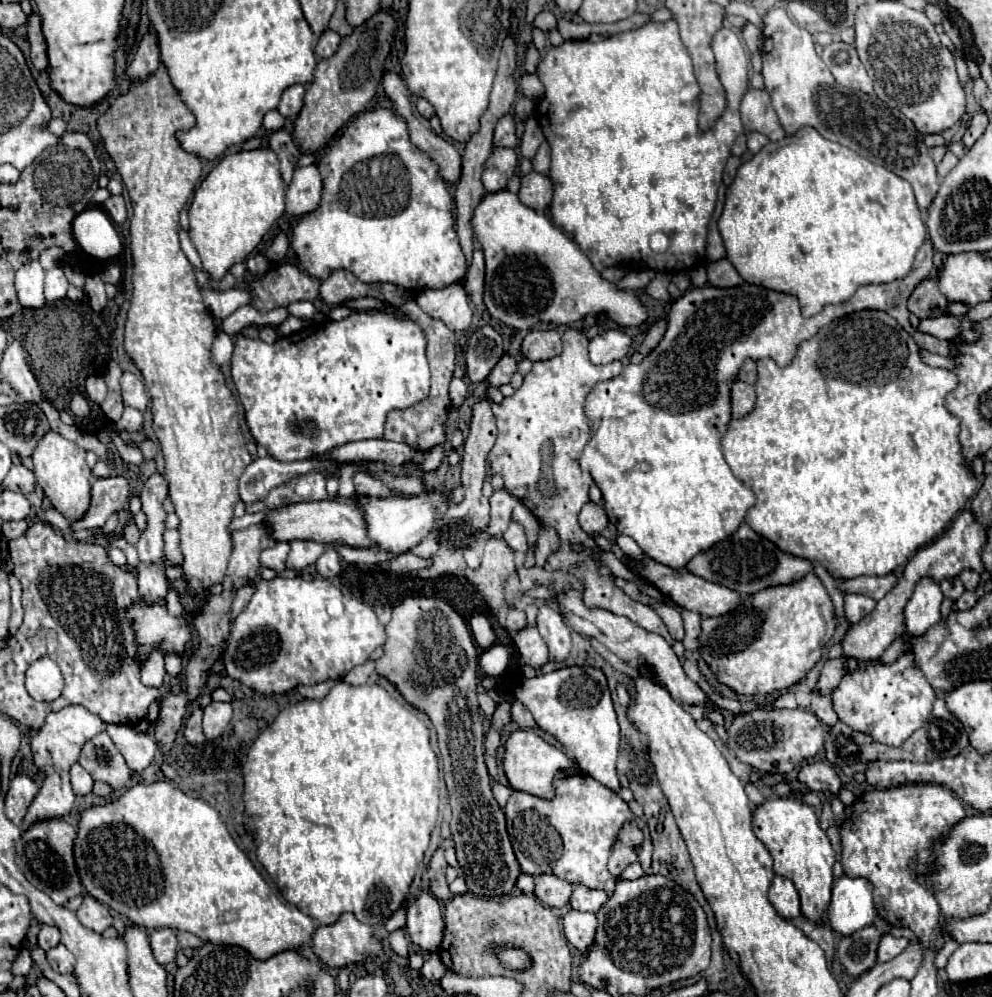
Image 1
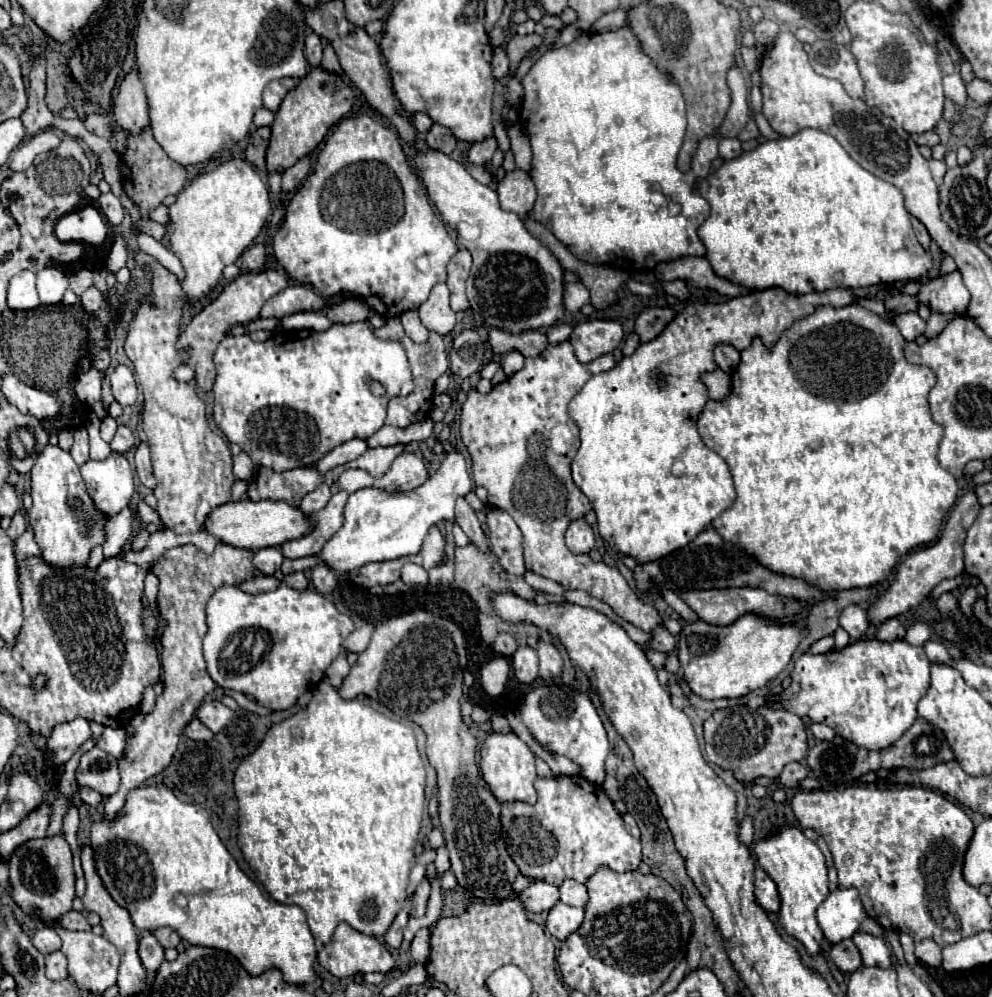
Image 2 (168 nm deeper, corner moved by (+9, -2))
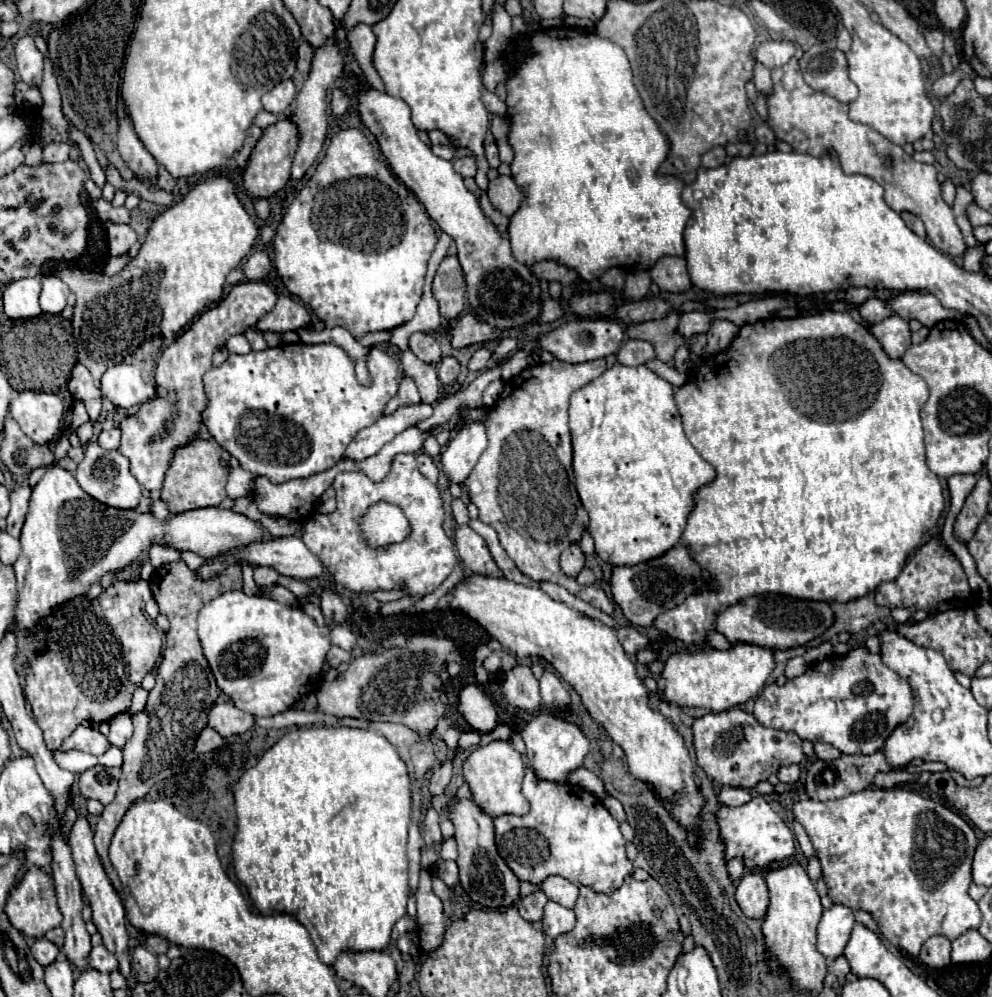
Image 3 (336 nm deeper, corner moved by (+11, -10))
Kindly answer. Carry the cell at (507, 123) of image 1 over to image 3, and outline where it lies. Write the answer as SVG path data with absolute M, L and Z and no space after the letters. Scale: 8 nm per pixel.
M468 156L468 158L458 158L458 160L454 160L452 164L454 164L454 170L456 170L462 178L476 174L476 162L474 162L472 156Z

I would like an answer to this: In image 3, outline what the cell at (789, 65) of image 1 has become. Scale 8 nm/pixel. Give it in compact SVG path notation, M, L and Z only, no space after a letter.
M792 58L786 66L772 70L772 80L774 92L768 98L768 126L772 126L778 140L788 142L796 152L812 156L834 152L846 174L866 174L882 184L884 200L890 208L896 212L902 208L920 216L926 226L928 240L938 250L950 256L960 256L966 252L966 244L960 228L956 226L952 208L942 200L934 164L916 162L898 144L880 136L880 132L870 130L866 124L852 122L848 116L848 104L840 104L836 98L824 96L804 84L796 58Z

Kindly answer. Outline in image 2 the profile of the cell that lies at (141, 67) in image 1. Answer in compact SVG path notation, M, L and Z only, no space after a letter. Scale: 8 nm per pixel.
M134 66L120 82L114 96L114 118L126 132L140 132L148 122L148 98Z

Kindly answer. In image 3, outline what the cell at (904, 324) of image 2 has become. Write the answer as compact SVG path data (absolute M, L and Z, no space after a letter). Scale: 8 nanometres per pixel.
M888 316L880 324L874 324L870 332L876 336L876 340L882 344L884 352L892 360L900 360L902 354L910 348L910 328L906 320L900 320L898 316Z

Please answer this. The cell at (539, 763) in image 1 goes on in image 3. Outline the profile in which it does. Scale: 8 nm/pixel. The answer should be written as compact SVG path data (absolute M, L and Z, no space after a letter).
M490 742L488 746L478 746L464 762L462 774L466 784L470 786L472 800L480 806L482 812L488 816L504 816L504 814L516 814L522 816L528 812L530 804L520 792L520 784L524 778L524 760L522 756L514 750L510 742Z

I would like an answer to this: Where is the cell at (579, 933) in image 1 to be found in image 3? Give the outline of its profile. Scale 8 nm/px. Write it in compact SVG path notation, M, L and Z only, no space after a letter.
M552 900L546 902L544 906L544 918L542 918L542 926L544 926L544 932L550 936L550 938L556 938L564 932L570 932L576 924L576 918L574 918L574 910L570 908L564 908Z

